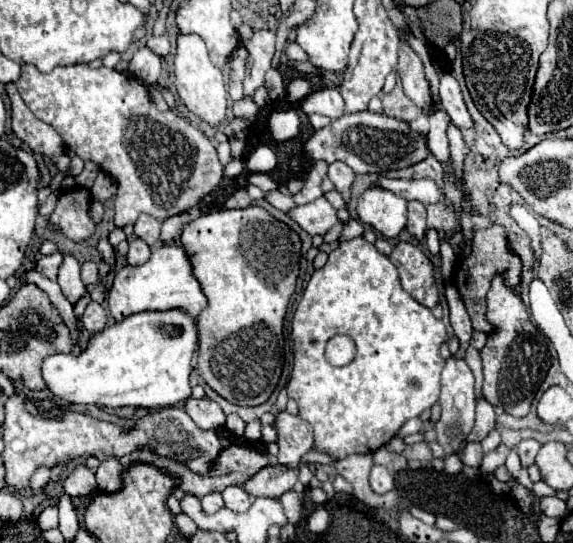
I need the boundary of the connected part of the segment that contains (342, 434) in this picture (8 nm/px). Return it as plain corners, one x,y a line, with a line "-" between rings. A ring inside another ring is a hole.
363,236
341,242
339,248
329,254
327,264
315,270
297,304
291,326
293,372
287,394
297,402
299,416
313,426
313,448
317,452
333,460
375,452
385,446
409,418
419,416
439,400
441,370
445,366
439,348
447,342
445,324
401,288
397,268
-
335,334
345,334
357,344
357,366
337,368
327,362
325,344

